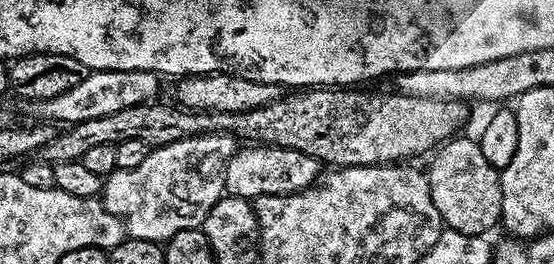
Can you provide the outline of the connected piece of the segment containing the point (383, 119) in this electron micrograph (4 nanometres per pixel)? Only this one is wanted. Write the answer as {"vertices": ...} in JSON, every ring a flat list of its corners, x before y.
{"vertices":[[311,87,306,91,288,92,280,101,253,111,197,111,184,109,182,105,168,103,141,103,136,107,125,107,116,114,102,116,101,119,82,121,58,132,56,137,40,150,42,160,54,165,57,162,82,160,85,151,100,143,119,145,128,139,138,139,152,147,177,143,181,139,196,137,202,133,229,133,236,139,245,137,249,143,280,145,282,149,296,149,310,157,316,157,324,166,345,165,386,165,403,163,422,153,430,154,436,147,448,142,460,132,467,121,466,101,442,101,441,99,417,99,417,95,401,95,394,91,370,93,367,87]]}

